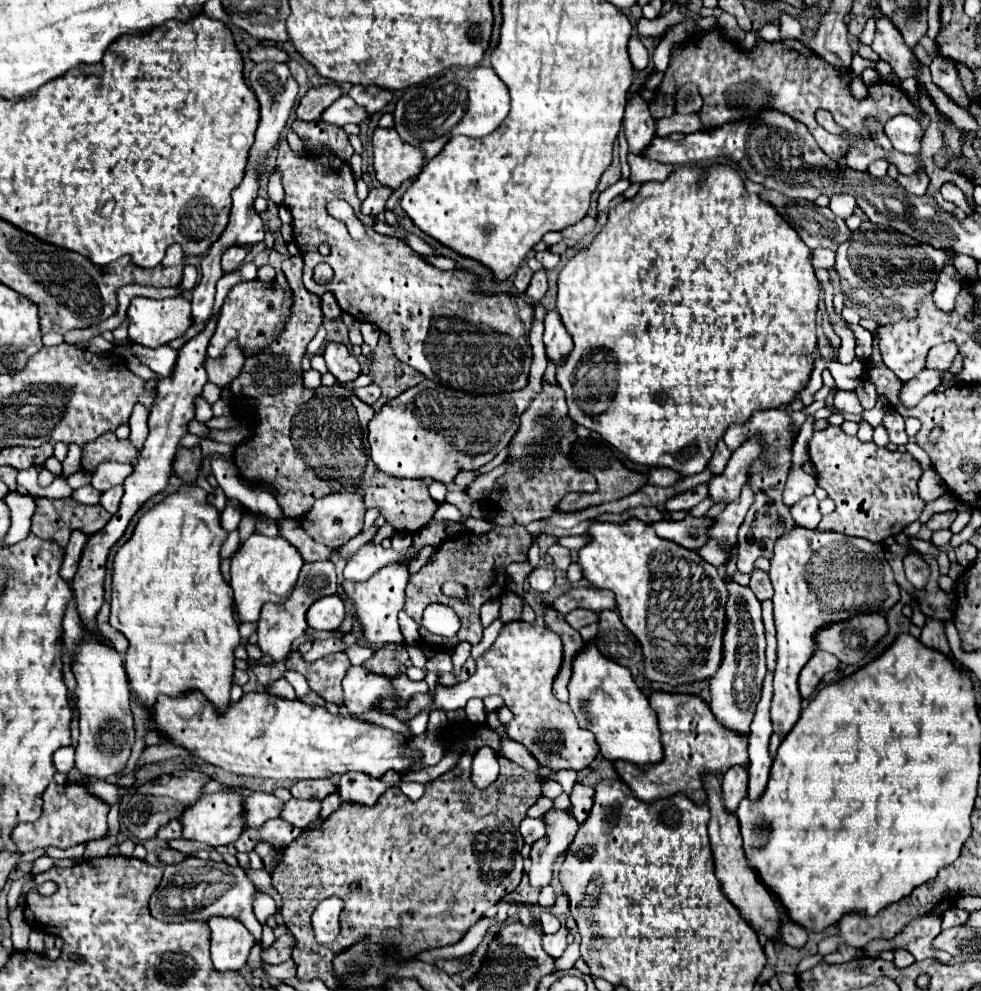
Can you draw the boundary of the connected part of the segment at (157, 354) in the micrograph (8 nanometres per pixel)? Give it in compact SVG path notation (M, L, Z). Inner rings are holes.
M128 345L128 347L114 347L114 353L122 355L122 357L138 357L144 365L148 365L154 373L158 373L160 377L164 375L172 375L174 371L174 365L176 365L176 359L178 359L178 351L164 345L160 349L144 349L142 345Z

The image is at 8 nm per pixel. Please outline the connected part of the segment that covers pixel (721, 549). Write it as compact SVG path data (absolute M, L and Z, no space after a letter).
M744 485L740 497L726 505L726 509L712 519L708 529L708 541L696 551L704 561L714 567L724 567L738 543L738 527L742 525L746 511L752 505L752 491Z

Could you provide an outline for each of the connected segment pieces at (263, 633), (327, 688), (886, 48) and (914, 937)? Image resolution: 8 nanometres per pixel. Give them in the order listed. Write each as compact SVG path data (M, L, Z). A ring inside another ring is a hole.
M330 559L326 561L316 561L316 563L304 563L302 571L300 571L300 581L296 583L296 589L290 593L290 597L280 603L280 605L274 605L274 603L268 603L264 605L262 609L262 615L260 615L260 621L258 621L258 647L262 649L264 655L272 657L272 661L284 661L288 651L290 651L290 645L294 639L298 639L306 629L306 611L308 607L326 597L326 595L334 595L336 593L336 569L334 569L334 563Z
M294 651L286 661L286 667L298 671L306 677L310 689L318 693L324 701L334 705L342 705L342 679L350 667L350 659L346 653L332 653L314 663L304 663L300 653Z
M888 17L878 19L876 23L876 39L872 43L872 49L880 55L882 61L890 63L894 73L902 79L914 77L912 73L912 51L904 45L904 39L900 37L900 31L892 25Z
M926 913L920 919L912 919L892 939L874 939L874 941L870 941L870 945L864 947L864 955L868 955L868 957L880 957L880 953L886 951L886 949L890 949L890 951L906 949L906 951L910 951L916 957L916 961L938 959L942 963L950 963L952 955L948 955L946 951L938 951L938 949L932 947L932 941L942 931L940 925L942 925L942 917L940 915Z

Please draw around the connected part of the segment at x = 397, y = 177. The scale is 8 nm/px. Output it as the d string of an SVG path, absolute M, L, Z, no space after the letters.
M376 129L372 137L374 145L374 171L376 179L398 189L406 179L414 179L424 167L424 151L410 143L404 143L394 129Z

